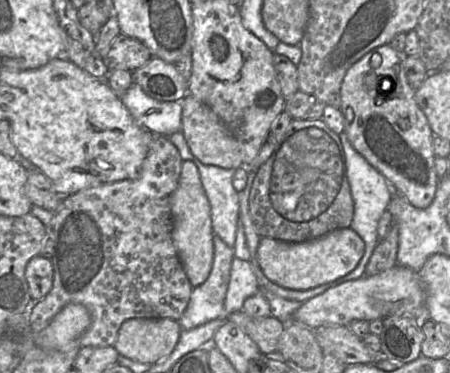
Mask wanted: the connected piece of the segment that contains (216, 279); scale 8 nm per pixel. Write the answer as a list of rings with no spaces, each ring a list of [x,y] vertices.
[[[219,236],[213,237],[214,257],[207,280],[192,289],[187,308],[178,320],[182,330],[190,330],[219,319],[230,281],[234,249]]]

